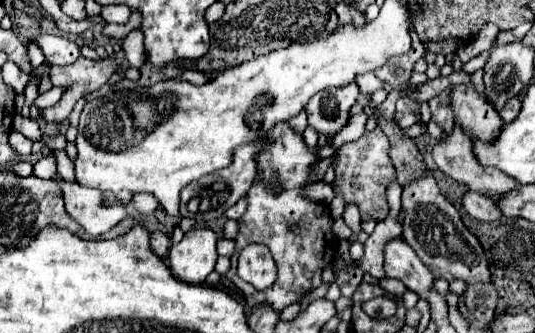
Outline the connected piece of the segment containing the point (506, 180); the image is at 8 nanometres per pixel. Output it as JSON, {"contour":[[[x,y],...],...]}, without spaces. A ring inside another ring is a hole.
{"contour":[[[455,125],[449,135],[443,135],[443,137],[433,145],[431,155],[433,155],[435,165],[437,165],[445,175],[449,175],[453,181],[465,185],[465,187],[471,189],[471,191],[483,193],[483,195],[487,195],[487,197],[491,197],[491,199],[495,199],[495,201],[499,201],[505,193],[509,193],[509,191],[513,191],[513,189],[517,187],[517,181],[511,179],[511,177],[507,177],[507,175],[501,173],[499,169],[479,165],[479,161],[475,159],[473,151],[471,151],[471,139],[463,133],[463,129],[461,129],[459,125]]]}

